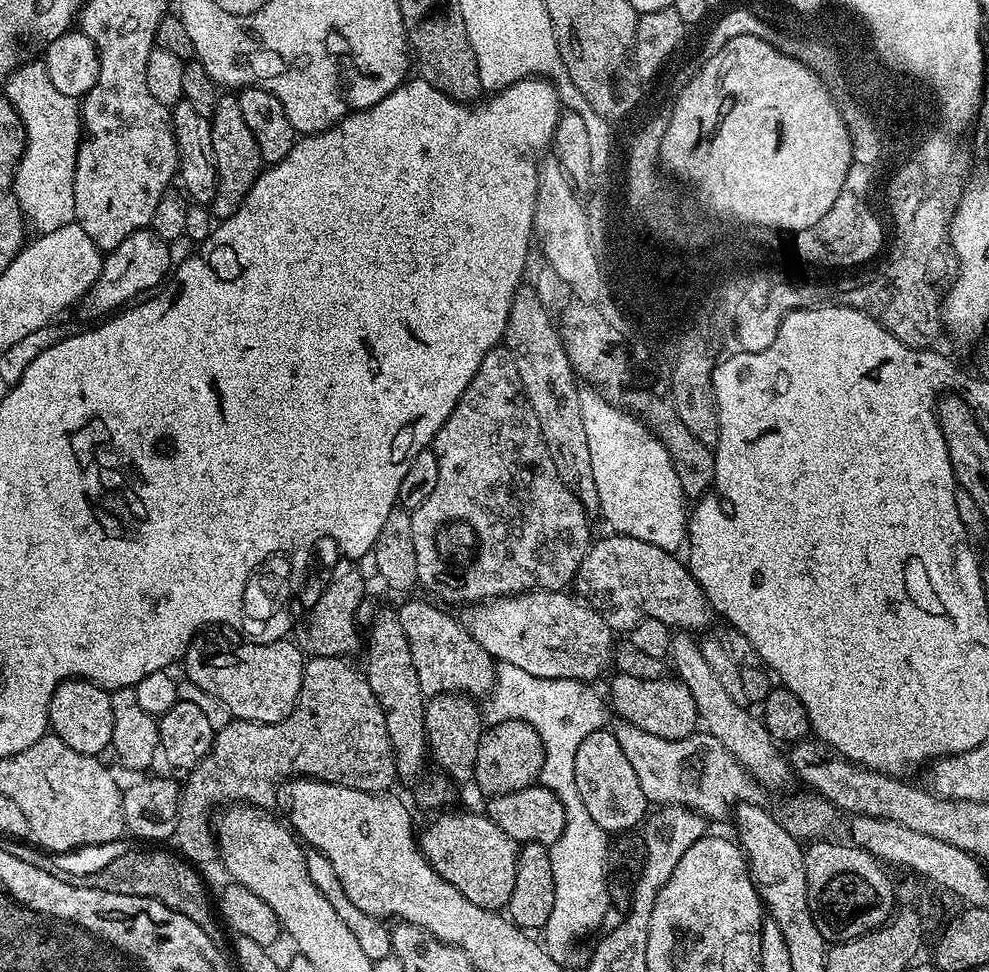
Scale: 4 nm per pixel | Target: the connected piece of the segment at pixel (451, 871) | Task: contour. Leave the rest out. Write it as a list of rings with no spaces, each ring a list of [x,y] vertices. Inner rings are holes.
[[[452,810],[441,811],[437,815],[441,816],[437,820],[430,821],[425,826],[424,832],[422,828],[418,836],[420,851],[423,852],[435,872],[442,878],[446,878],[450,882],[450,886],[454,886],[454,890],[458,890],[458,894],[470,898],[470,902],[474,902],[474,906],[493,910],[507,909],[510,894],[514,894],[514,874],[518,870],[516,841],[510,838],[510,834],[506,834],[506,830],[498,830],[498,826],[494,826],[494,822],[486,814],[480,813],[479,816],[476,812],[448,811]]]

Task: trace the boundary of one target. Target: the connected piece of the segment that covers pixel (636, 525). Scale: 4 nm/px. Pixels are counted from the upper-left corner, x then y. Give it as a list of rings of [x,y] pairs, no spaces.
[[[595,390],[581,391],[580,405],[590,446],[590,466],[594,466],[594,482],[598,486],[599,515],[604,516],[609,529],[653,543],[666,552],[683,549],[690,508],[666,446],[644,420],[627,416],[623,407],[604,401]]]

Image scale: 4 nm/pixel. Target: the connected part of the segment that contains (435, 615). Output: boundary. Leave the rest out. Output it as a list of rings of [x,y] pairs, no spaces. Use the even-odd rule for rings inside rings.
[[[408,600],[398,608],[402,630],[406,630],[406,642],[410,642],[410,658],[414,658],[414,670],[418,670],[418,686],[422,686],[425,697],[443,696],[446,692],[455,692],[473,698],[487,697],[496,685],[497,661],[468,632],[463,623],[460,624],[452,616],[443,612],[443,607],[435,603],[427,604],[424,600]]]

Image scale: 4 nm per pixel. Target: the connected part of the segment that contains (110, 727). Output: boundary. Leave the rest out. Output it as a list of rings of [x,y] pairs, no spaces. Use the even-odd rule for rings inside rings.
[[[73,678],[64,680],[54,690],[50,698],[48,722],[51,735],[62,738],[70,750],[78,750],[78,754],[99,757],[103,748],[107,749],[112,743],[114,730],[114,709],[112,697],[99,684],[91,680]]]

